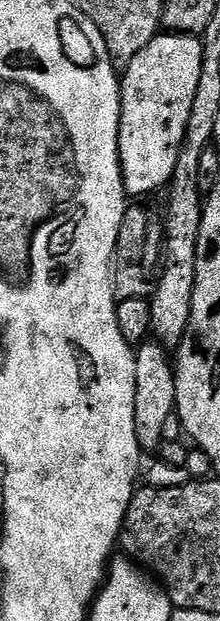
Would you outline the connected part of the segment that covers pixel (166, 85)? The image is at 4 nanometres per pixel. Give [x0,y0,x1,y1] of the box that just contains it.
[119,33,203,196]

